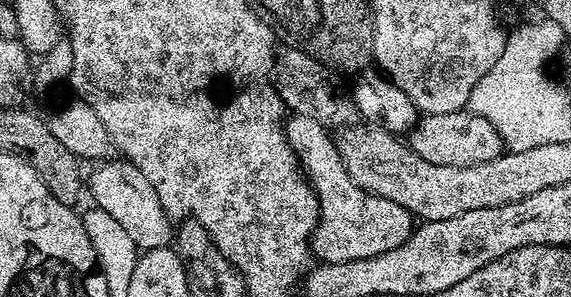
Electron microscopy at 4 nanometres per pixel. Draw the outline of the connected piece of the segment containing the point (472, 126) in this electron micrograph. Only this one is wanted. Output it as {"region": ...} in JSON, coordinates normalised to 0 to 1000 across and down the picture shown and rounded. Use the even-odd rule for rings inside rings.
{"region":[[[820,374],[783,387],[743,384],[716,438],[713,485],[727,508],[727,522],[734,522],[734,535],[748,535],[748,549],[764,556],[825,562],[876,529],[881,512],[877,461],[867,428],[860,428],[853,401]]]}

